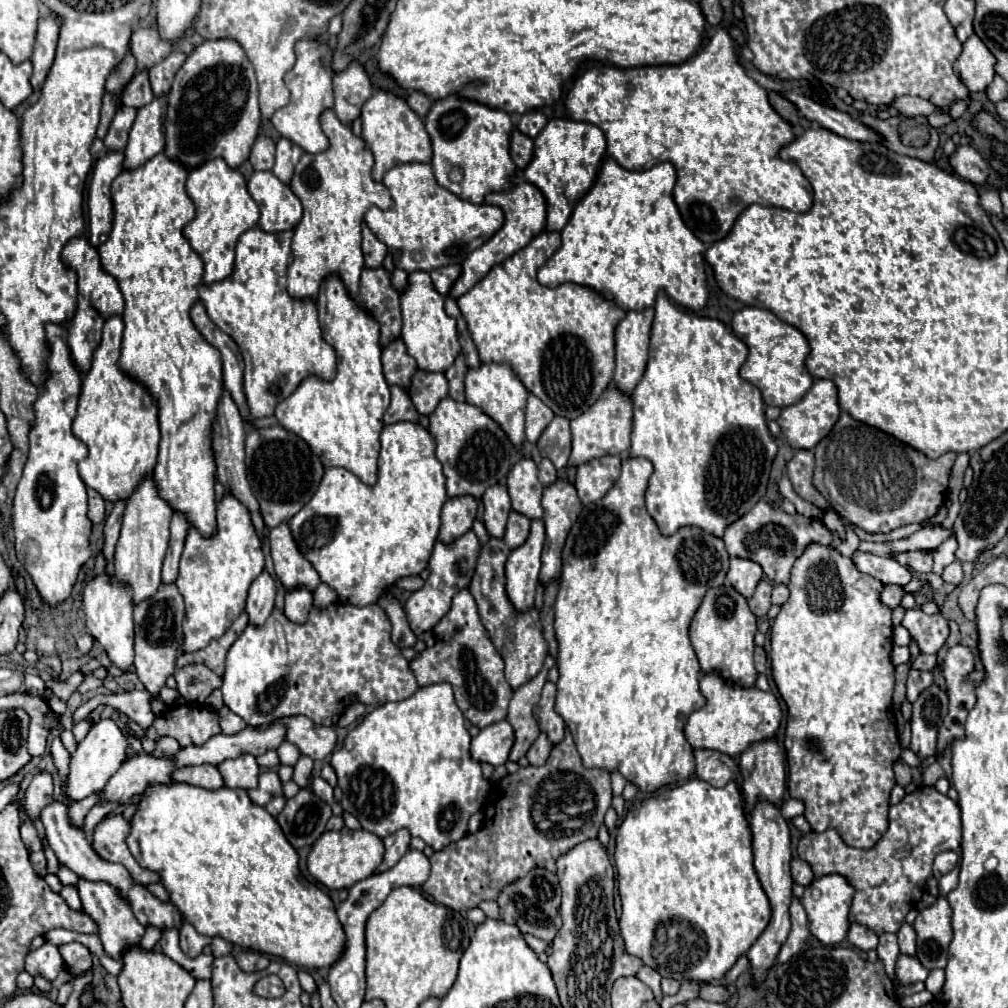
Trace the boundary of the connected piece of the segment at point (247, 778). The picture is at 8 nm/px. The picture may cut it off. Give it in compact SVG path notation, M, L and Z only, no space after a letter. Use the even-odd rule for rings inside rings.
M242 754L238 758L224 760L218 766L218 770L224 776L224 782L228 788L244 788L244 790L254 788L254 784L258 784L258 776L260 776L256 758L250 754Z

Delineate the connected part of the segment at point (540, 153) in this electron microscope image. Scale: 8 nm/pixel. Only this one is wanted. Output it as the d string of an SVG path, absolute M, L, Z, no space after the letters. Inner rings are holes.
M554 118L534 138L532 162L524 168L524 178L540 188L546 198L546 230L562 230L578 196L594 184L598 172L598 160L606 156L606 138L602 130L590 122L578 122L572 118Z

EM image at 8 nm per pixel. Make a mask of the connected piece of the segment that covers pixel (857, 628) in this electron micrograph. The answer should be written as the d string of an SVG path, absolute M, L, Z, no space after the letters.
M812 542L806 546L802 556L794 562L790 570L790 598L782 604L778 616L774 618L772 630L770 630L770 658L772 658L772 676L780 690L780 696L784 698L788 706L788 722L786 722L786 736L784 736L784 748L788 758L788 792L792 798L800 798L806 804L804 818L810 822L812 830L824 832L828 828L834 828L842 840L854 848L872 848L880 836L888 828L888 794L894 788L894 772L892 764L900 758L900 742L898 742L898 728L894 720L892 710L892 692L894 692L894 664L890 660L892 652L892 610L882 604L880 592L884 584L868 574L858 572L852 558L842 556L838 550Z

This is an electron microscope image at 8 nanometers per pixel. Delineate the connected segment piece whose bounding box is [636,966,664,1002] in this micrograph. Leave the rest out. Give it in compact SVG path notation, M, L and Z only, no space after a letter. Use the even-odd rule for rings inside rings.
M642 966L642 968L640 968L640 972L638 972L636 976L638 976L646 986L650 986L650 988L652 988L656 1002L660 1002L660 1000L664 998L660 984L662 976L660 976L654 968L650 968L650 966Z

